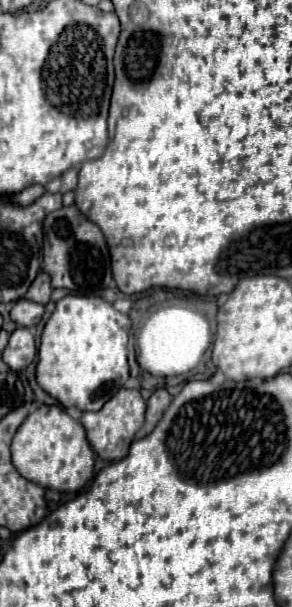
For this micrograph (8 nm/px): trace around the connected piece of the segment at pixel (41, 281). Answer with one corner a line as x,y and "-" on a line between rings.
40,272
36,276
36,282
32,282
26,298
34,300
38,304
48,304
50,302
50,294
52,294
52,286
50,286
50,276
46,272

